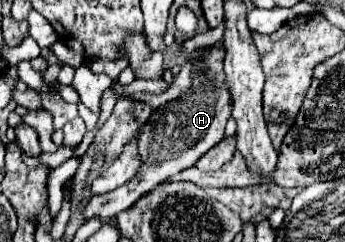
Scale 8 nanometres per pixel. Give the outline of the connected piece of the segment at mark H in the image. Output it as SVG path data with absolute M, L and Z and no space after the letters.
M214 43L190 53L188 61L198 61L198 69L192 71L192 89L188 89L188 93L182 95L176 103L170 101L162 105L162 109L154 109L150 113L150 117L138 131L138 153L142 161L140 171L122 187L92 197L82 213L84 223L92 217L98 217L102 223L106 223L116 213L130 209L130 205L134 205L142 195L168 181L176 173L192 167L208 149L222 141L224 127L230 117L230 91L226 89L226 75L222 69L224 55L226 51L222 49L222 43Z

